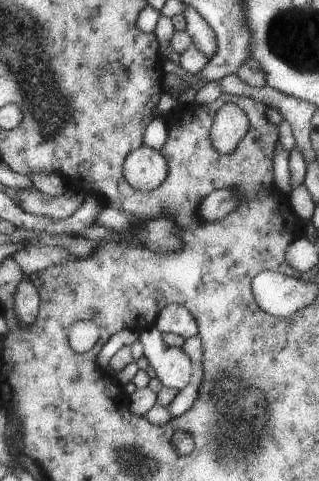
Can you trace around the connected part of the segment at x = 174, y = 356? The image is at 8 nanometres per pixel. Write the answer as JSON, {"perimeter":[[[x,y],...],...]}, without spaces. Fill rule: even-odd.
{"perimeter":[[[155,327],[139,332],[137,338],[142,344],[142,356],[153,367],[155,377],[171,390],[181,390],[189,382],[195,365],[181,348],[165,346],[161,333]]]}

